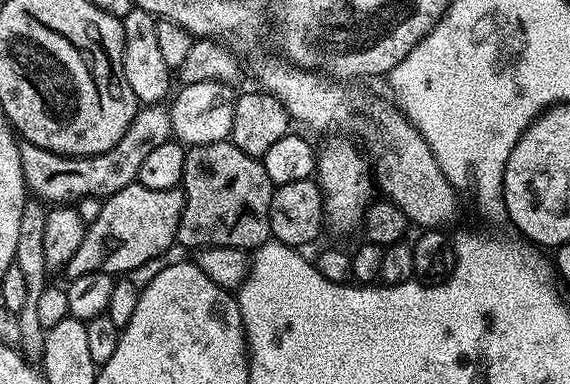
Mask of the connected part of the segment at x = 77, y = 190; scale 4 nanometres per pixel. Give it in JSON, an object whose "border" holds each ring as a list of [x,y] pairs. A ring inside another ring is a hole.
{"border":[[[144,105],[137,110],[126,133],[122,133],[122,139],[101,155],[56,155],[52,151],[43,151],[33,143],[24,143],[20,146],[20,160],[25,186],[31,192],[33,190],[35,196],[52,205],[68,205],[88,195],[107,197],[135,183],[142,160],[151,151],[158,149],[158,145],[172,138],[169,108],[164,105]]]}

